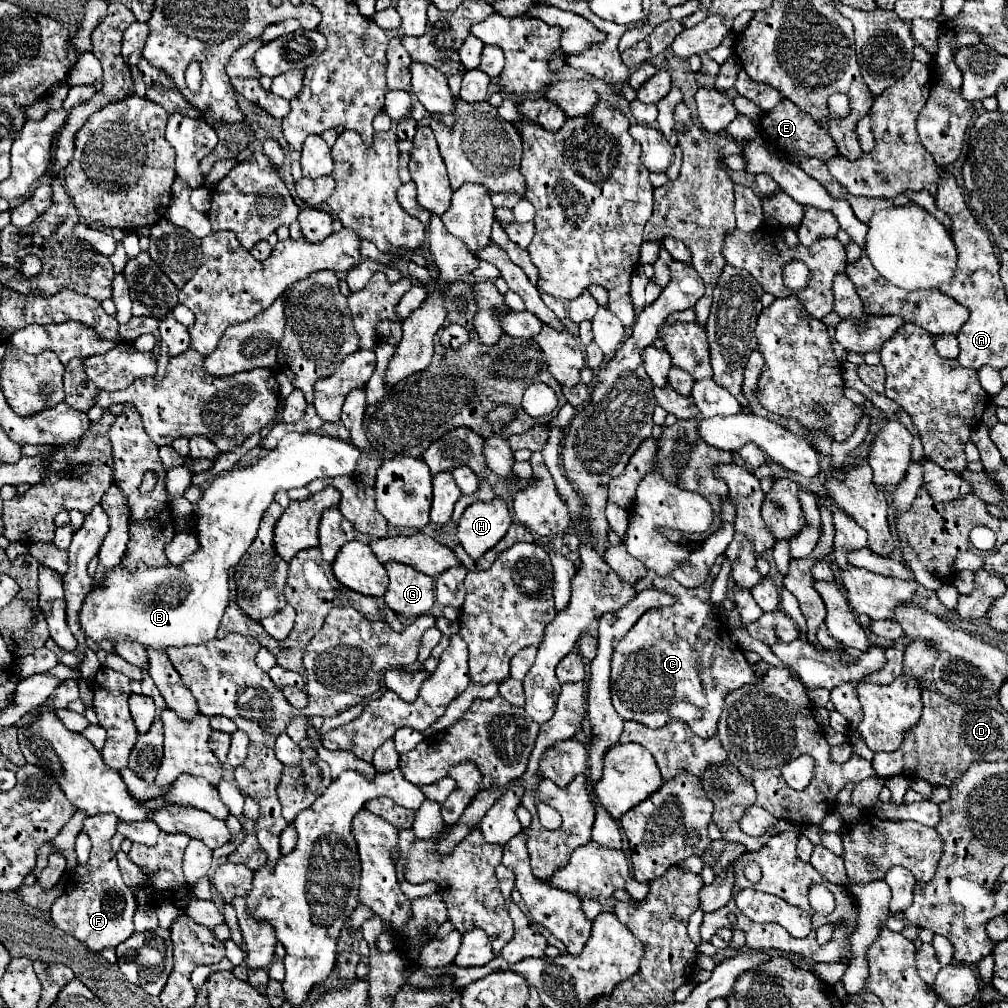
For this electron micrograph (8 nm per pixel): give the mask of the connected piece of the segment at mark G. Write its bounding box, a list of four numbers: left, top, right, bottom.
[383,561,435,617]

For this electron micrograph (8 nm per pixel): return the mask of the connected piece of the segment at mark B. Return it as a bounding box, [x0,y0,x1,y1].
[79,433,363,649]

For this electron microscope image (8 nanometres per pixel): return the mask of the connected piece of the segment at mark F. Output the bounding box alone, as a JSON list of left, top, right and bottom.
[51,813,137,951]

